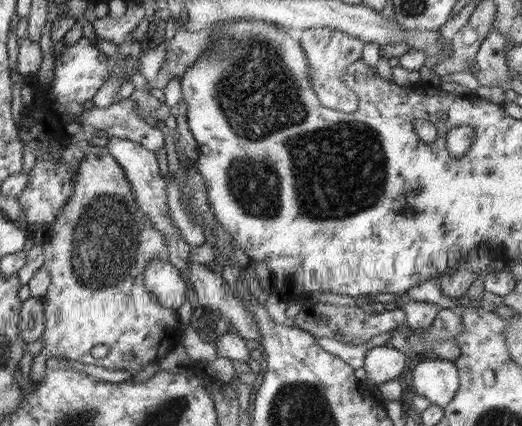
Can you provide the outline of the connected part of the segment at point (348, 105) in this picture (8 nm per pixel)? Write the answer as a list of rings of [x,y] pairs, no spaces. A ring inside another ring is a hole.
[[[306,29],[297,33],[301,47],[304,49],[309,64],[309,77],[311,85],[320,102],[328,108],[344,113],[355,111],[359,98],[357,94],[347,87],[343,76],[347,68],[362,57],[362,40],[335,29]]]

